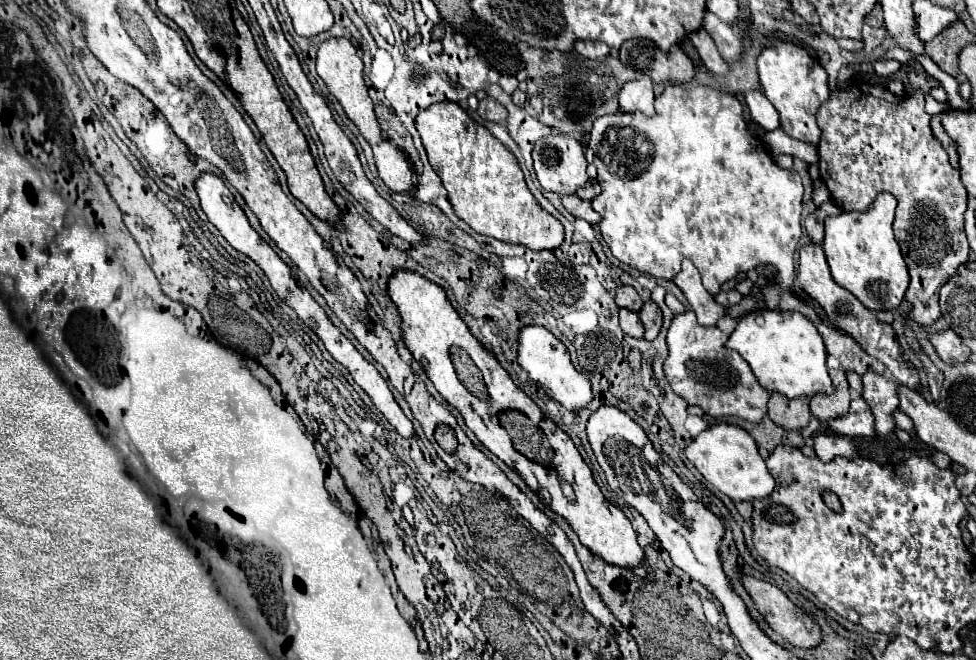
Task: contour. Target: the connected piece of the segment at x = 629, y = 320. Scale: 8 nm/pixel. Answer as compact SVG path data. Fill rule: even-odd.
M621 308L619 310L619 320L621 320L621 330L627 336L631 336L631 338L643 338L643 324L641 324L637 312Z

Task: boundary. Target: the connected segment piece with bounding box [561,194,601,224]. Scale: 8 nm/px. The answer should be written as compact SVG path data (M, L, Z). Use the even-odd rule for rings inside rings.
M577 194L563 196L563 198L561 198L561 202L563 202L565 210L567 210L567 212L571 212L575 218L583 218L583 220L587 220L589 224L597 224L597 222L601 220L601 216L591 208L591 202L577 198Z

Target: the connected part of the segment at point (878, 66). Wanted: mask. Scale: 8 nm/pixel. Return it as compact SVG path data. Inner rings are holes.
M896 60L876 61L873 63L875 73L880 77L887 77L901 68L901 64Z

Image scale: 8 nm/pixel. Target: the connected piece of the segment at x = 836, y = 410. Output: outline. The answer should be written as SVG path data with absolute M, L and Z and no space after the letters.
M829 370L829 376L833 380L833 392L831 394L817 394L811 398L811 412L817 420L827 422L831 418L841 418L849 412L847 392L851 400L851 388L845 378L843 370Z

